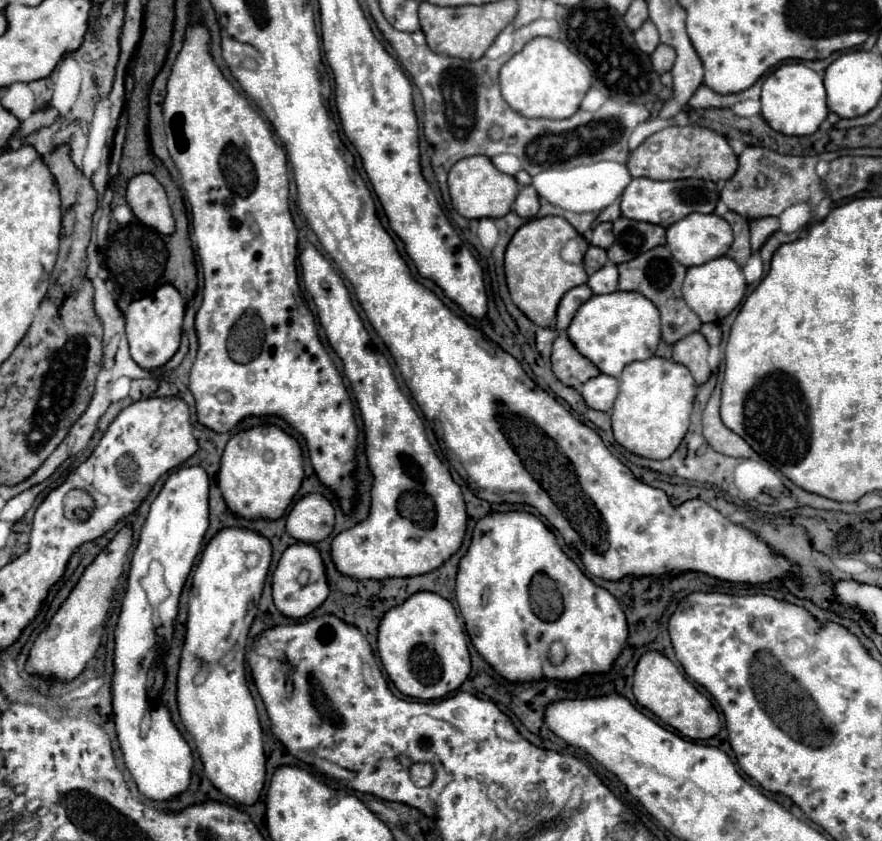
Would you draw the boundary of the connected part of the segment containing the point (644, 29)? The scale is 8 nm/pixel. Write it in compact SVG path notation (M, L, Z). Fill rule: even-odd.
M647 20L637 32L635 32L635 44L641 52L645 54L653 54L655 48L659 46L659 34L655 30L655 26L651 24L651 20Z

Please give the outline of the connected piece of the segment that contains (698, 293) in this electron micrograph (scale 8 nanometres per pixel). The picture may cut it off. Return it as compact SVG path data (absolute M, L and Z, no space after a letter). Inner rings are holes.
M729 256L715 258L701 266L691 266L687 270L685 282L683 282L683 298L695 310L695 314L701 318L701 322L717 322L725 316L729 316L743 300L745 296L745 276L741 266L731 260Z

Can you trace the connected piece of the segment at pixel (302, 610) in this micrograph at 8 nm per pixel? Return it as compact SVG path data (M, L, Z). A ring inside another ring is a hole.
M293 544L289 546L275 572L273 572L273 602L277 606L277 610L283 614L283 616L289 616L289 618L305 618L309 616L311 612L315 612L327 598L329 594L329 586L327 586L327 578L325 578L325 568L323 568L323 562L321 562L321 556L317 552L317 548L313 544ZM301 570L307 570L309 572L309 582L305 586L301 586L297 582L297 576Z

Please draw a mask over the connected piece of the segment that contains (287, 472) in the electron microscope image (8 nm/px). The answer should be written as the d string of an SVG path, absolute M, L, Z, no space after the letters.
M257 426L231 436L221 456L219 490L227 508L245 520L277 520L293 502L303 480L299 444L277 426Z

